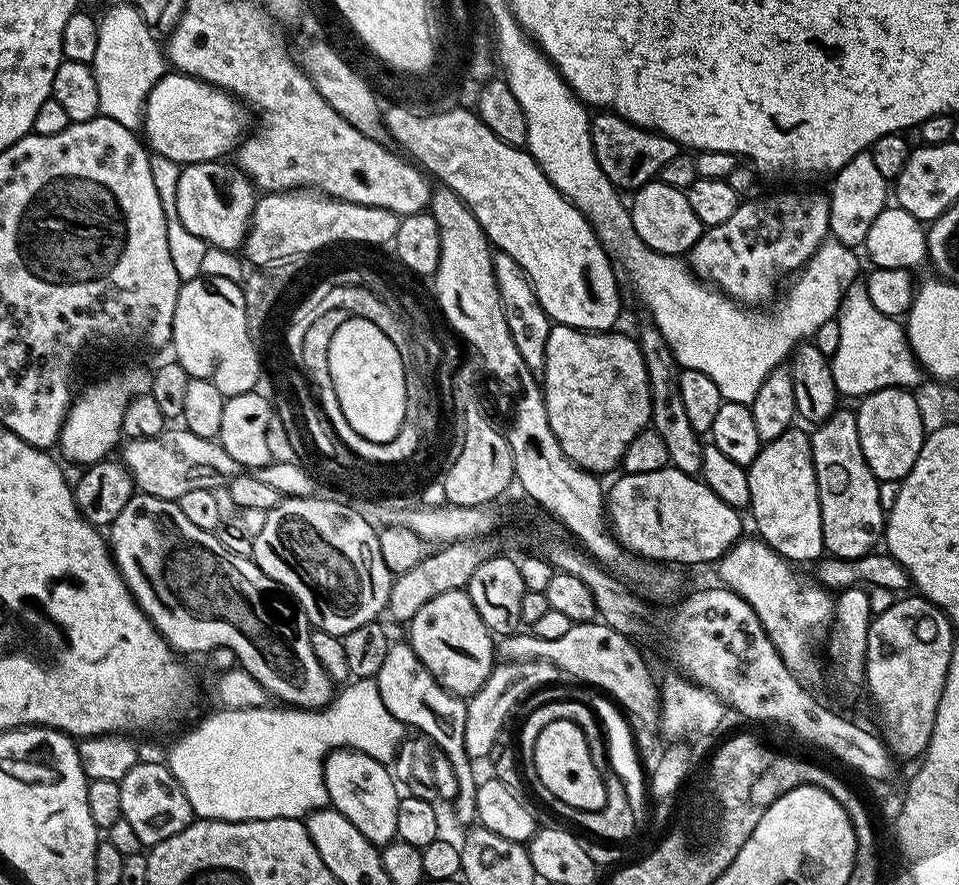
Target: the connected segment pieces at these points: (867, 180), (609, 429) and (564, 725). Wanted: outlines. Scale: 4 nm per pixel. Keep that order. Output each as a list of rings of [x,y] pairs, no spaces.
[[[868,150],[858,152],[854,158],[846,162],[846,166],[835,169],[831,180],[832,192],[830,191],[828,196],[830,202],[828,230],[831,239],[850,249],[859,249],[859,244],[861,247],[867,241],[870,226],[874,226],[874,218],[878,218],[878,214],[882,214],[884,209],[889,207],[890,182],[874,166],[874,158]]]
[[[553,324],[546,338],[546,362],[542,373],[542,391],[550,430],[562,446],[566,458],[579,468],[593,474],[621,467],[626,446],[642,429],[649,427],[650,386],[646,378],[646,362],[642,362],[640,345],[635,339],[623,336],[620,330],[610,332],[582,332],[565,324]]]
[[[555,720],[546,725],[534,742],[534,766],[538,778],[542,778],[542,786],[554,794],[566,806],[574,806],[578,810],[602,810],[606,806],[606,788],[600,788],[600,780],[596,780],[596,768],[592,768],[592,760],[588,760],[586,734],[574,722]]]

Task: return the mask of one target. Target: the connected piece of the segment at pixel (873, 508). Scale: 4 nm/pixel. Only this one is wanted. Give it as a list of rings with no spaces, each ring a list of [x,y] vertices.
[[[837,407],[836,413],[815,425],[810,435],[825,553],[838,560],[857,560],[877,547],[884,531],[886,508],[880,505],[881,481],[864,461],[855,411],[851,407]]]

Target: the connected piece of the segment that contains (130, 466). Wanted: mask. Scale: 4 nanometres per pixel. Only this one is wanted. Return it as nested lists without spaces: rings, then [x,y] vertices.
[[[176,426],[173,430],[165,430],[154,438],[128,440],[123,445],[122,463],[132,475],[133,485],[143,495],[175,500],[177,502],[189,490],[213,490],[227,485],[238,474],[238,466],[230,454],[216,440],[198,438],[198,434],[190,434],[187,428]]]

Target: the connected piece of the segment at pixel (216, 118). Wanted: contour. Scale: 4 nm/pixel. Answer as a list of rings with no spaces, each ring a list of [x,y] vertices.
[[[172,70],[152,87],[144,103],[142,136],[155,155],[181,166],[201,164],[227,157],[224,155],[239,145],[246,132],[247,115],[245,105],[231,92]]]

